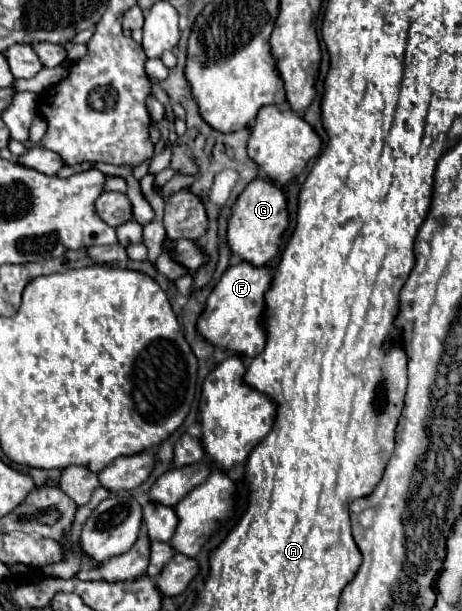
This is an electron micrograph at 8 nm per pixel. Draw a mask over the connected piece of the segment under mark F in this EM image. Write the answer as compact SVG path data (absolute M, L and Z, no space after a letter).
M238 263L234 267L228 267L206 299L206 307L196 321L198 333L210 345L234 351L246 361L262 353L266 345L266 333L260 325L260 315L264 307L262 295L268 291L270 283L272 271L268 267L250 267L250 263Z

